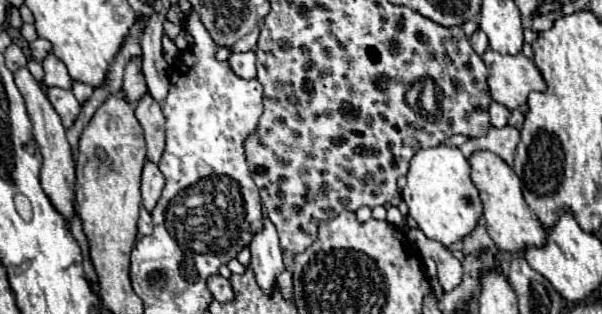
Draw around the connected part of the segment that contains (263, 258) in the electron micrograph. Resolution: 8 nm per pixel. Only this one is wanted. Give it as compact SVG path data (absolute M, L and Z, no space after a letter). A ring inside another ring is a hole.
M265 216L263 232L255 234L249 250L251 250L251 270L255 274L255 280L257 280L259 288L267 296L271 296L275 292L277 278L285 266L283 266L275 226L271 226L271 222L267 222L267 216Z

